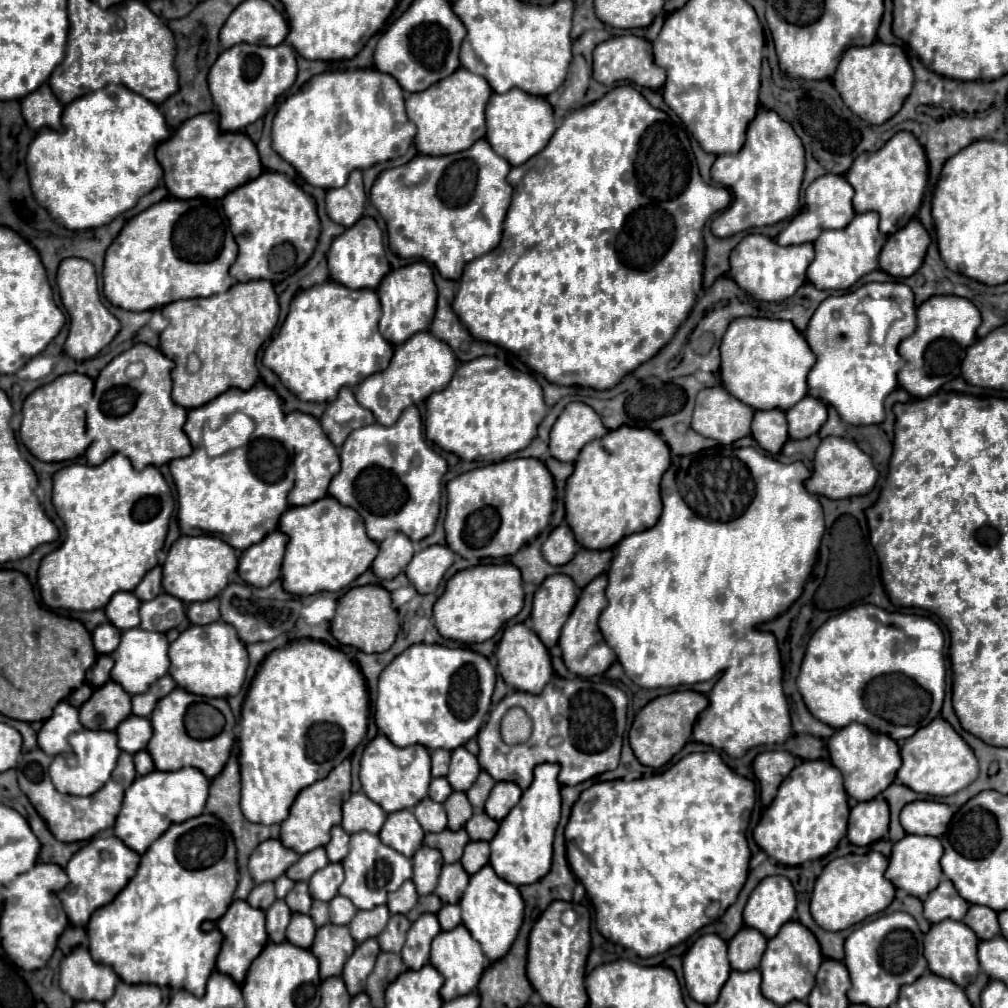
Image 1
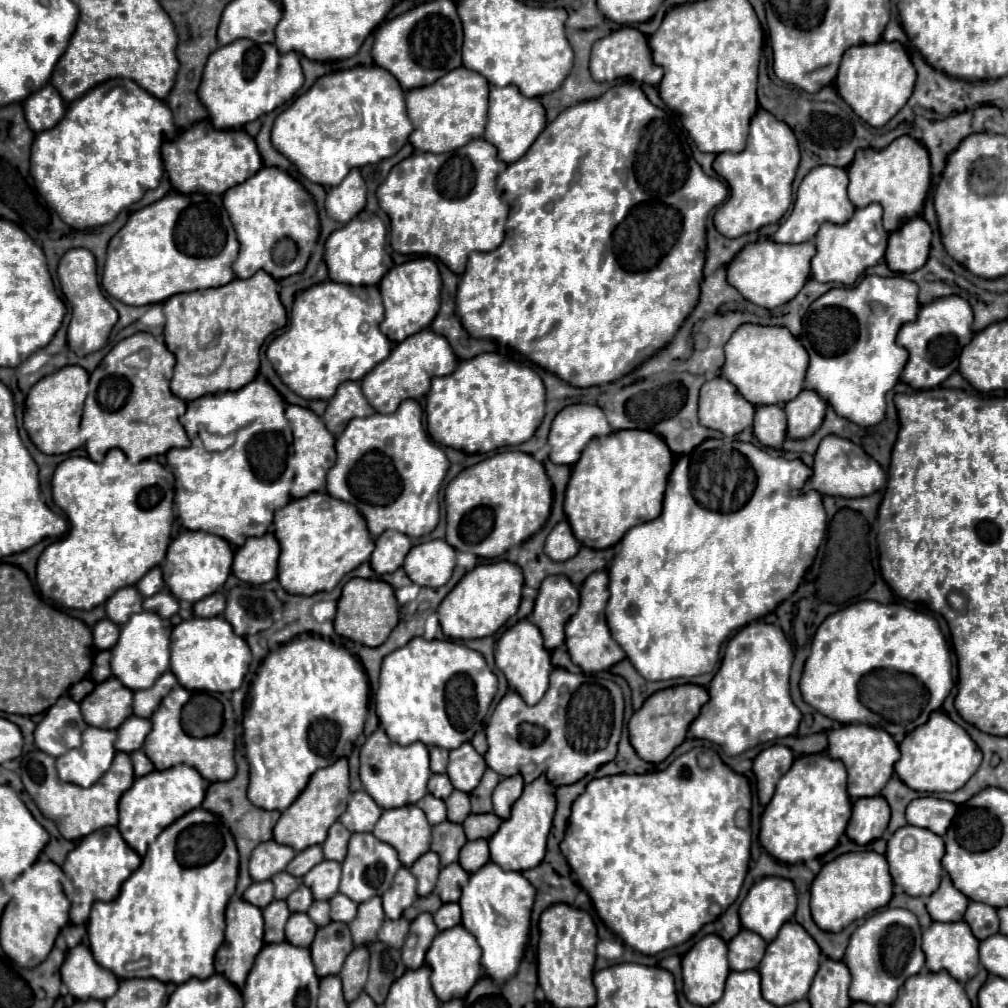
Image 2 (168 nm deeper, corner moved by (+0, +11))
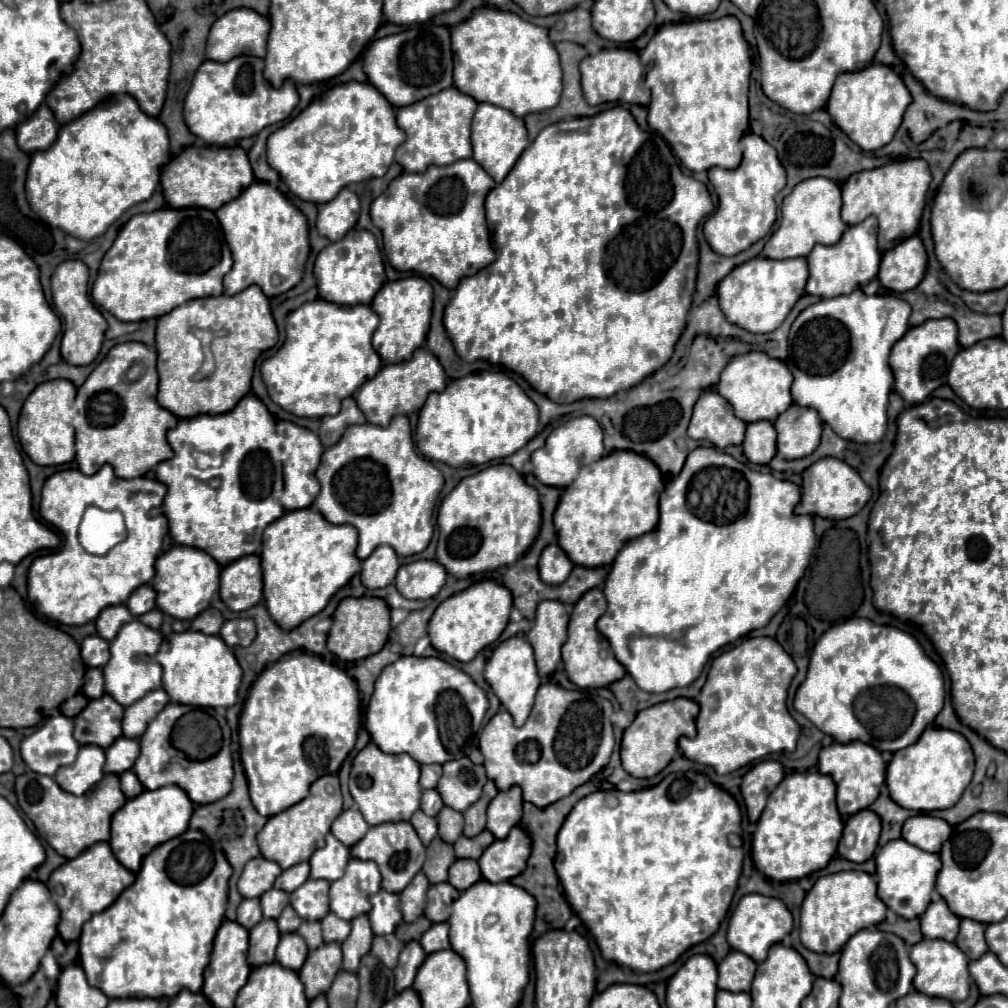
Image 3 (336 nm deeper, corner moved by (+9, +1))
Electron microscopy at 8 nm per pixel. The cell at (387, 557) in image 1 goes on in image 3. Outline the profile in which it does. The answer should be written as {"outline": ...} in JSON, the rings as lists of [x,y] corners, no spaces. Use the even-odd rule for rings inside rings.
{"outline":[[[383,544],[373,550],[373,554],[365,560],[365,564],[361,562],[361,582],[371,590],[389,586],[395,580],[399,566],[401,562],[395,550]]]}

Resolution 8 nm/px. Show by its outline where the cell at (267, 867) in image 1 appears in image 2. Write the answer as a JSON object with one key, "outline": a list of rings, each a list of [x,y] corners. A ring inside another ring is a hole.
{"outline":[[[274,840],[262,842],[254,848],[250,856],[250,876],[254,882],[270,880],[274,874],[282,872],[288,862],[294,858],[294,850],[290,846],[278,844]]]}

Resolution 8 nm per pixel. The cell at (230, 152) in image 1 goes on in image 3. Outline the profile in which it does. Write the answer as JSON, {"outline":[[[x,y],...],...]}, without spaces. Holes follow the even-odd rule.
{"outline":[[[189,146],[185,148],[179,156],[175,156],[169,164],[161,168],[161,186],[163,186],[163,196],[171,208],[209,208],[217,210],[221,204],[227,204],[229,200],[235,200],[251,182],[255,180],[247,152],[241,146]]]}

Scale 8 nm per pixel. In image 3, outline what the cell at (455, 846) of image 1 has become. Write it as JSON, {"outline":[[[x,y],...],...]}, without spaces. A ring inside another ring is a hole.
{"outline":[[[437,836],[427,846],[427,860],[423,864],[423,872],[431,884],[447,882],[447,870],[453,862],[455,862],[453,844],[447,844]]]}

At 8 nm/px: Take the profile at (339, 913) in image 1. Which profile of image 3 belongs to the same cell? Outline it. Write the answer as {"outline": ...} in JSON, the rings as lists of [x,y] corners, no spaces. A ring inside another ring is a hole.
{"outline":[[[329,912],[323,920],[321,920],[321,928],[323,928],[323,940],[325,942],[343,942],[345,936],[349,936],[349,928],[351,924],[343,918],[339,918],[337,914]]]}

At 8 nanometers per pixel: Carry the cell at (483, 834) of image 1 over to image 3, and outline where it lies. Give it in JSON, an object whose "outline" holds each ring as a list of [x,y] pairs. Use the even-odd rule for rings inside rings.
{"outline":[[[483,830],[481,834],[473,836],[473,838],[467,838],[467,836],[459,836],[457,842],[453,844],[455,846],[455,854],[457,858],[473,858],[477,860],[481,856],[481,852],[495,840],[495,836],[489,832],[489,830]]]}

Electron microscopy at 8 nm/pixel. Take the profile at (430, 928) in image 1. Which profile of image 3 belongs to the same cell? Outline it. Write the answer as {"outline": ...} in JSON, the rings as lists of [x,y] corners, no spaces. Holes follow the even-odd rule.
{"outline":[[[411,940],[411,942],[405,944],[405,948],[399,956],[399,964],[395,968],[395,988],[397,988],[397,992],[411,988],[413,978],[417,974],[417,968],[423,964],[425,956],[427,954],[417,940]]]}

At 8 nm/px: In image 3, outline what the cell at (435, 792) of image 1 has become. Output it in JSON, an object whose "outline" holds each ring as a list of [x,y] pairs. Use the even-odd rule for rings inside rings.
{"outline":[[[423,790],[421,810],[423,810],[427,816],[437,816],[441,808],[443,808],[443,800],[441,800],[439,792],[437,792],[437,790]]]}

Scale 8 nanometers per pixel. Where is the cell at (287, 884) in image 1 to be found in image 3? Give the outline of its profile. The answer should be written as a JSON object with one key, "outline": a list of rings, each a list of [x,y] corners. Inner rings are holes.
{"outline":[[[277,888],[267,890],[261,896],[261,910],[263,910],[263,918],[275,918],[281,914],[281,910],[289,904],[289,894]]]}

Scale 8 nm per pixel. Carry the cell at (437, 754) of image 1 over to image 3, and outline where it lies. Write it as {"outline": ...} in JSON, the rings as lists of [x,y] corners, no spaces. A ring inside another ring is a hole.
{"outline":[[[423,764],[421,766],[421,788],[427,790],[427,788],[435,788],[437,782],[439,782],[439,776],[441,776],[441,764]]]}

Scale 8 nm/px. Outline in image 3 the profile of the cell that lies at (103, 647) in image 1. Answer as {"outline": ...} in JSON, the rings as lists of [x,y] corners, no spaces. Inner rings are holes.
{"outline":[[[97,634],[87,636],[81,642],[81,658],[85,666],[105,666],[105,660],[109,660],[109,642]]]}

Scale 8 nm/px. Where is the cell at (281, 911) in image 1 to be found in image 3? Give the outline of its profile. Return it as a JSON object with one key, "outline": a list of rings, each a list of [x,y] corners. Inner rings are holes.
{"outline":[[[261,920],[257,926],[249,930],[249,964],[261,966],[275,960],[275,948],[279,944],[281,932],[275,920]]]}

